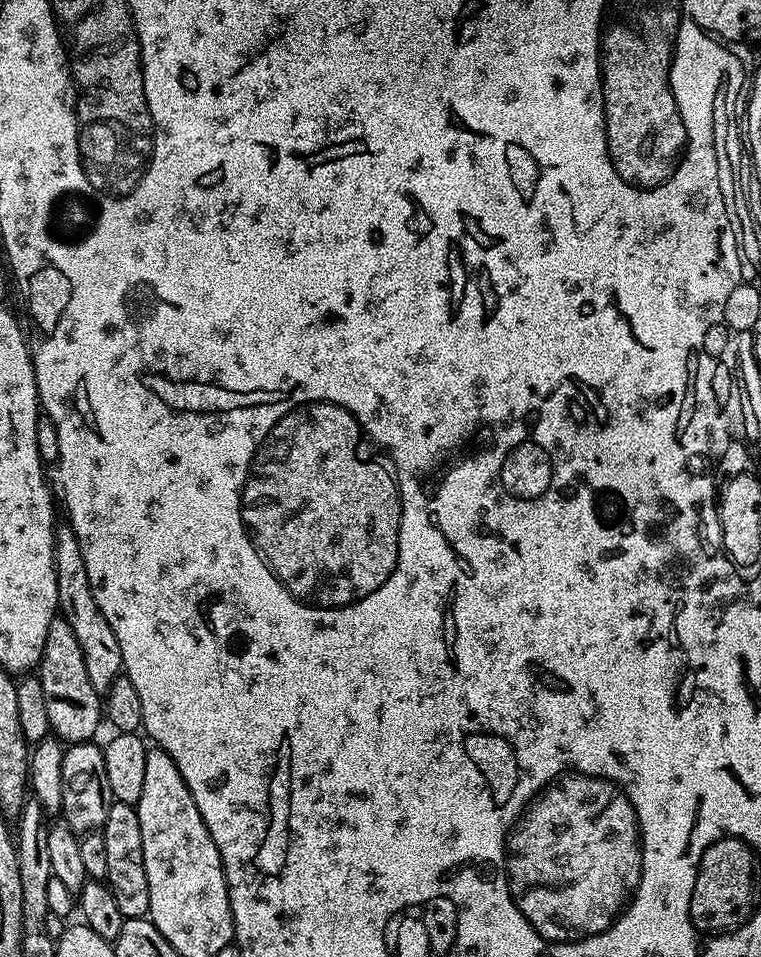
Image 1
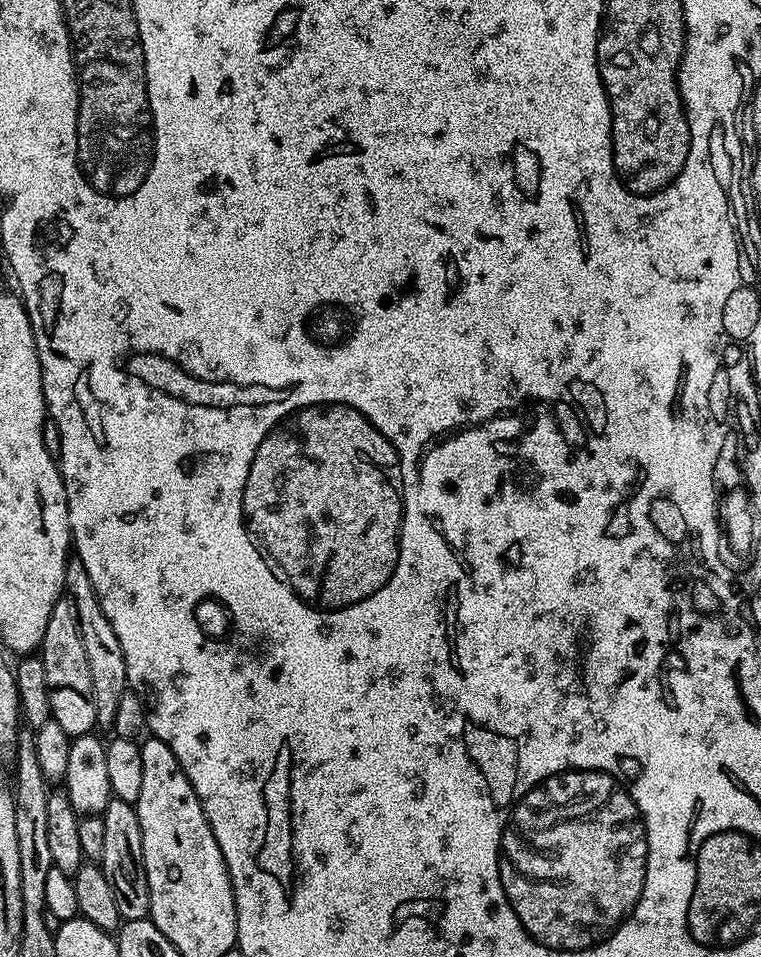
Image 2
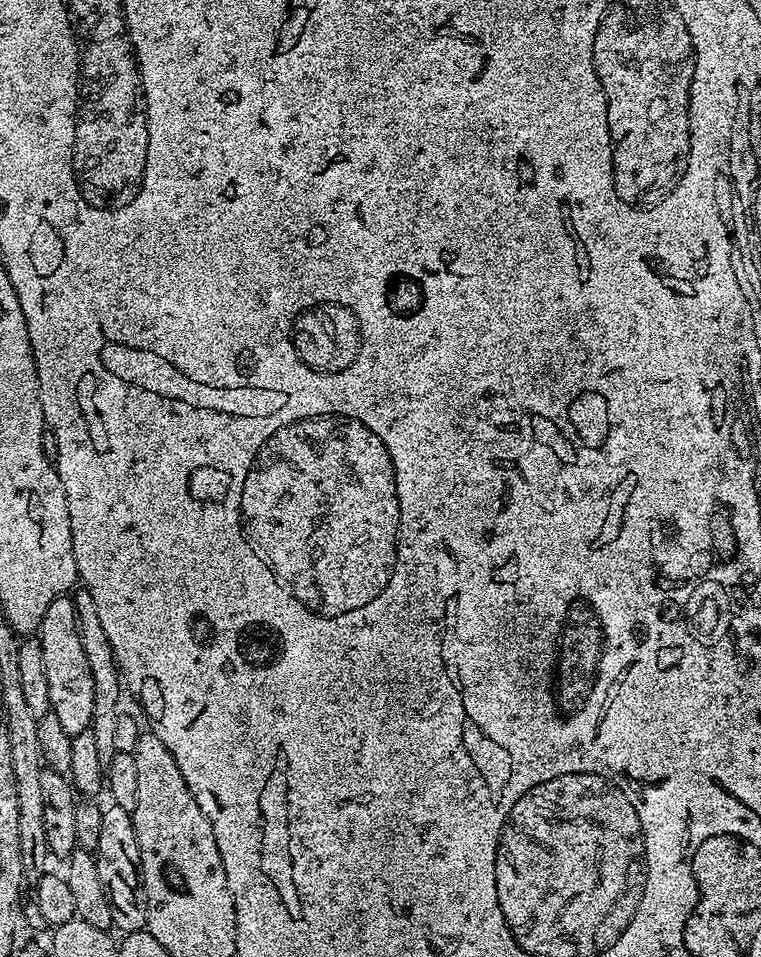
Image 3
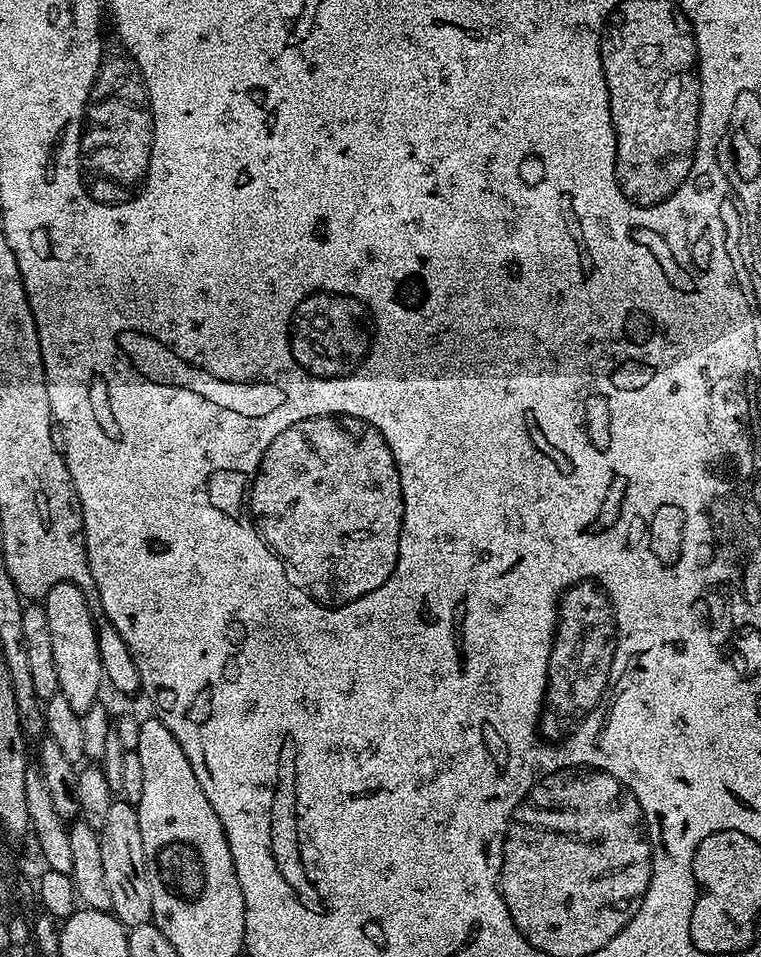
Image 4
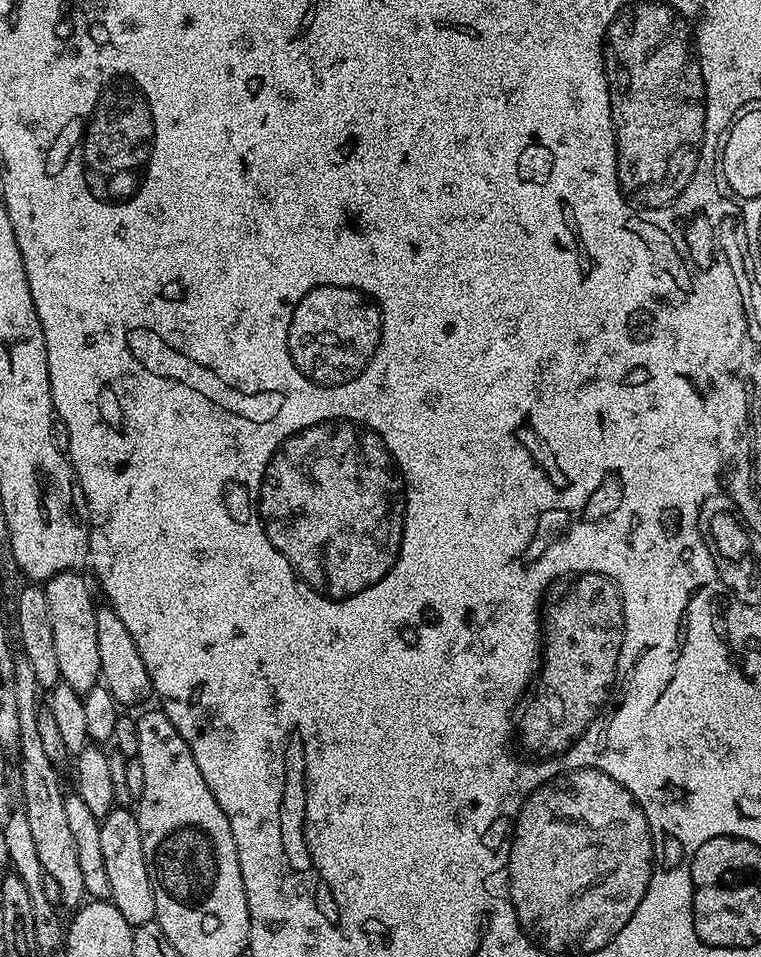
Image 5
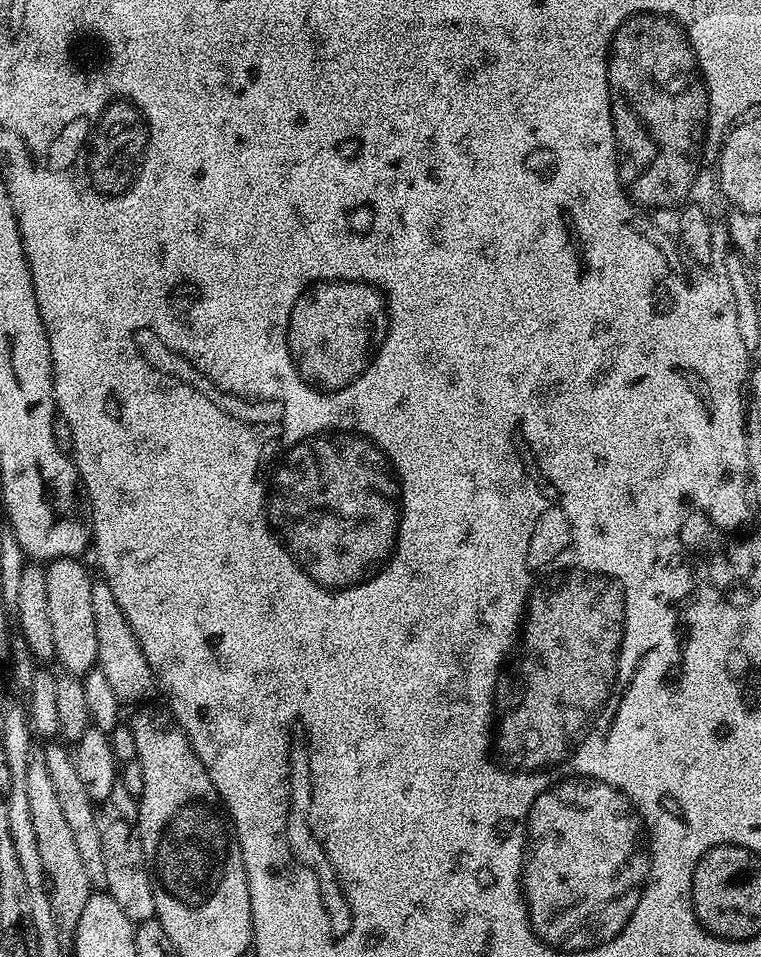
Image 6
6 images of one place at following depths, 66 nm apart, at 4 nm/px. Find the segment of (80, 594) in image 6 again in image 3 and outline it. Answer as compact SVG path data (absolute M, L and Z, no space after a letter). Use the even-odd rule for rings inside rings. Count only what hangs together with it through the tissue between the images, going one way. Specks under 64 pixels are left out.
M65 594L63 596L56 596L54 602L50 602L50 606L46 606L46 614L42 618L40 627L38 629L38 639L42 646L42 654L46 658L46 678L50 682L50 702L52 703L52 711L60 722L62 722L62 728L66 730L72 737L76 736L79 732L87 732L92 727L92 715L94 714L94 674L90 672L90 662L86 658L86 650L82 644L82 638L80 637L80 618L76 613L76 601L71 595Z

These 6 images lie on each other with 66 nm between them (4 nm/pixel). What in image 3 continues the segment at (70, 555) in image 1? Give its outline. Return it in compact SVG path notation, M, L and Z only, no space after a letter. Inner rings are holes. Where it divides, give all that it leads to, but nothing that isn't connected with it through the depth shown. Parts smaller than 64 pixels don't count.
M87 590L75 593L76 613L80 618L80 637L86 650L90 672L94 674L94 714L91 731L98 742L98 754L104 765L109 765L116 756L116 739L118 738L118 714L122 707L120 700L120 684L122 688L122 669L116 660L116 652L108 641L107 632L98 616L98 606L94 606L94 598Z

